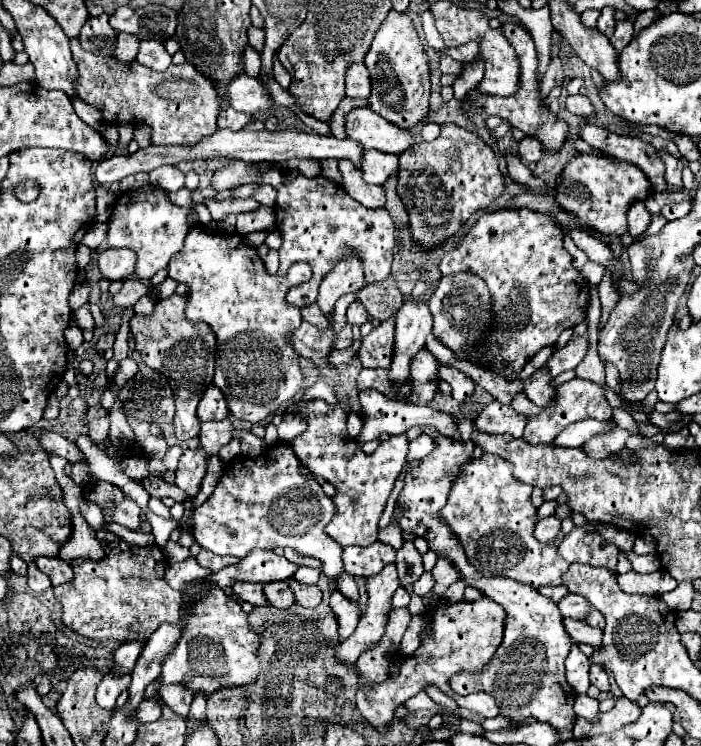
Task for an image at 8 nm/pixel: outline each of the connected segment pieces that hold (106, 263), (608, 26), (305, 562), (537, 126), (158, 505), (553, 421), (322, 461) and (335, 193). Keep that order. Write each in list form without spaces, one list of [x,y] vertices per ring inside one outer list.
[[[107,248],[99,254],[99,270],[109,282],[127,280],[135,270],[135,252]]]
[[[607,6],[601,10],[601,16],[597,20],[597,28],[605,34],[605,36],[611,36],[611,30],[615,28],[615,8]]]
[[[285,548],[285,558],[287,560],[291,560],[291,562],[295,562],[297,566],[311,566],[311,568],[319,568],[319,560],[315,560],[315,558],[303,558],[301,554],[297,554],[295,550],[291,550],[291,548]]]
[[[505,24],[505,34],[507,34],[507,40],[511,42],[511,46],[515,48],[517,52],[517,58],[519,58],[519,90],[511,96],[493,96],[493,94],[483,94],[479,90],[479,86],[475,86],[471,92],[467,92],[467,96],[461,100],[463,104],[463,112],[467,114],[467,118],[477,126],[477,128],[487,128],[485,126],[485,120],[489,116],[499,116],[499,118],[505,118],[511,122],[511,126],[523,130],[527,136],[531,138],[537,138],[545,150],[549,152],[559,152],[561,146],[565,144],[567,140],[567,134],[569,134],[569,124],[565,120],[561,120],[557,114],[553,114],[549,110],[549,106],[545,104],[545,100],[541,98],[539,94],[539,78],[537,78],[537,68],[539,68],[539,60],[537,60],[537,52],[535,52],[535,46],[533,46],[533,40],[531,36],[521,28],[521,26],[515,26],[515,24]]]
[[[151,498],[147,506],[149,506],[149,510],[151,510],[153,514],[157,514],[157,516],[163,516],[163,518],[169,518],[169,520],[171,520],[171,512],[169,512],[169,508],[161,502],[161,499]]]
[[[573,378],[571,382],[565,382],[557,388],[557,404],[551,410],[539,410],[531,400],[523,398],[523,392],[519,392],[519,396],[513,400],[511,404],[519,414],[525,414],[529,418],[523,438],[531,444],[549,444],[553,442],[555,434],[559,434],[559,430],[563,430],[567,424],[577,422],[577,420],[585,420],[585,418],[595,418],[595,420],[609,420],[611,418],[611,404],[605,398],[605,392],[599,384],[591,382],[591,380],[583,380],[583,378]]]
[[[315,400],[307,404],[293,404],[287,410],[293,408],[305,414],[309,424],[307,430],[291,442],[291,446],[295,446],[295,454],[299,454],[299,460],[311,470],[313,476],[323,478],[337,488],[337,494],[333,496],[337,514],[333,516],[329,526],[325,526],[327,534],[333,540],[337,540],[343,548],[351,544],[371,546],[377,540],[379,518],[393,490],[393,482],[399,476],[407,456],[407,436],[401,434],[399,438],[383,440],[373,454],[365,454],[363,450],[357,450],[355,440],[347,434],[345,418],[351,408],[345,402],[339,402],[337,406],[329,406],[323,400]]]
[[[299,176],[293,182],[279,184],[277,190],[279,194],[275,202],[275,214],[277,228],[283,234],[283,246],[279,248],[279,274],[287,274],[289,266],[297,260],[305,260],[313,268],[313,278],[309,282],[293,286],[287,292],[287,304],[303,308],[315,302],[321,278],[335,266],[335,262],[347,250],[359,250],[363,258],[365,280],[369,284],[387,280],[395,248],[395,226],[385,208],[365,208],[363,204],[347,196],[341,184],[325,176]]]

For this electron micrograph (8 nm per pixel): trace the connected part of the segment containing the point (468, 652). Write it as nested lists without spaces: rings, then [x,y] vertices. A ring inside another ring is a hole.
[[[439,598],[429,610],[427,610],[427,620],[429,620],[429,636],[421,640],[419,648],[411,656],[399,656],[399,676],[387,678],[381,684],[373,684],[367,692],[363,682],[357,684],[357,708],[365,716],[365,720],[371,726],[385,728],[387,720],[393,718],[395,706],[403,704],[405,700],[413,698],[417,692],[425,690],[427,686],[435,686],[447,696],[455,698],[459,706],[469,708],[483,718],[495,718],[499,714],[499,706],[495,698],[487,692],[475,692],[469,696],[459,696],[451,690],[449,680],[457,672],[477,672],[487,666],[487,662],[493,658],[495,650],[503,642],[503,632],[505,632],[505,610],[497,604],[491,602],[489,598],[481,598],[475,602],[449,602],[445,598]]]

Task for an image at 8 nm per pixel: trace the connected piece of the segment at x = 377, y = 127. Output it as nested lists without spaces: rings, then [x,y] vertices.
[[[355,108],[347,114],[347,136],[361,142],[367,150],[401,154],[415,146],[415,136],[409,130],[387,122],[371,108]]]

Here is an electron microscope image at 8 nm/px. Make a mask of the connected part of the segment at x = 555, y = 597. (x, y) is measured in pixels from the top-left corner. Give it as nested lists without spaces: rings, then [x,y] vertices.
[[[543,586],[537,592],[543,594],[543,596],[547,596],[547,598],[551,598],[553,602],[559,602],[559,598],[563,598],[565,594],[569,594],[569,590],[565,586]]]

